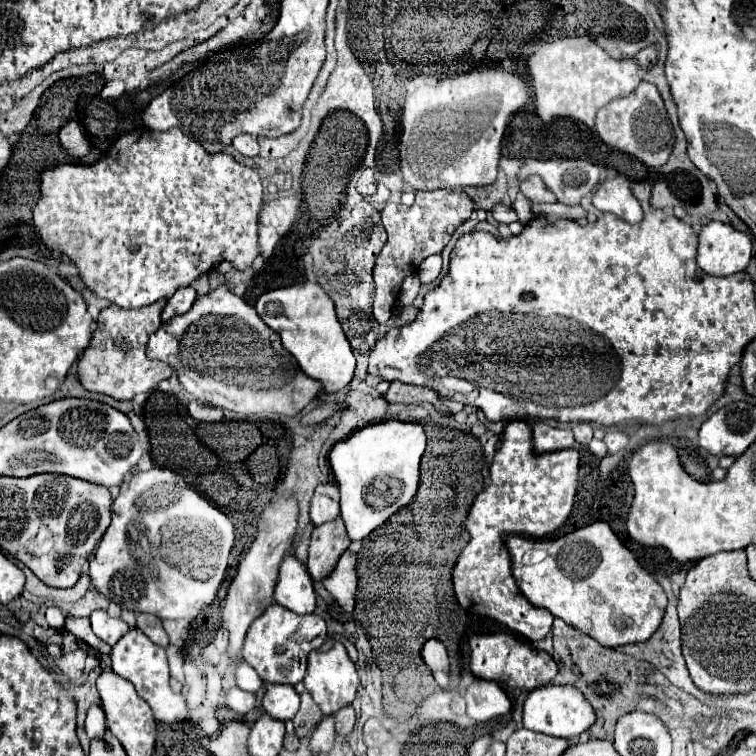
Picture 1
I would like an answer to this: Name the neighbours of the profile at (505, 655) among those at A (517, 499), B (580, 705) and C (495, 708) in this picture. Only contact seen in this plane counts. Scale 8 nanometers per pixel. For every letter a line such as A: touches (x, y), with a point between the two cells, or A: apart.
A: touches (516, 634)
B: touches (540, 686)
C: touches (491, 680)

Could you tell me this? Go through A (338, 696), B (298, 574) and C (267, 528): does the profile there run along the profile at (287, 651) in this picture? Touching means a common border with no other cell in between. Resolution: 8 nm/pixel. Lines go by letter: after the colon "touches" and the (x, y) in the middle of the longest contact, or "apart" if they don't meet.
A: touches (307, 657)
B: touches (292, 611)
C: touches (249, 627)

